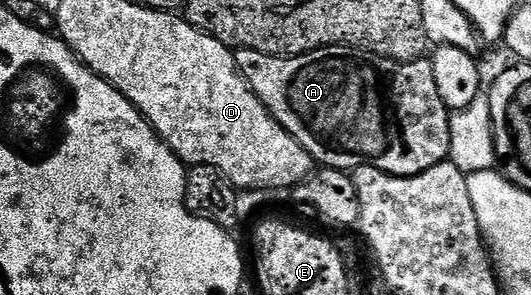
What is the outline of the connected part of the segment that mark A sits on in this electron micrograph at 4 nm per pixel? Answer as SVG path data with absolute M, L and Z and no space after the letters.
M239 48L234 60L250 88L280 127L319 165L353 170L367 164L393 176L415 176L443 163L450 155L451 113L436 90L434 65L429 59L390 60L357 48L321 48L303 56L265 56Z

